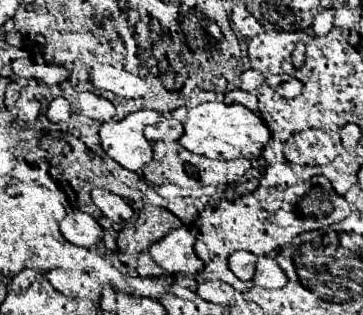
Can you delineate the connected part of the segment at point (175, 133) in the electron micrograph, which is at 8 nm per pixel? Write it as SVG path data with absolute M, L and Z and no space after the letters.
M162 117L160 123L150 125L144 129L144 137L154 143L154 141L178 141L182 135L182 123L174 117Z

